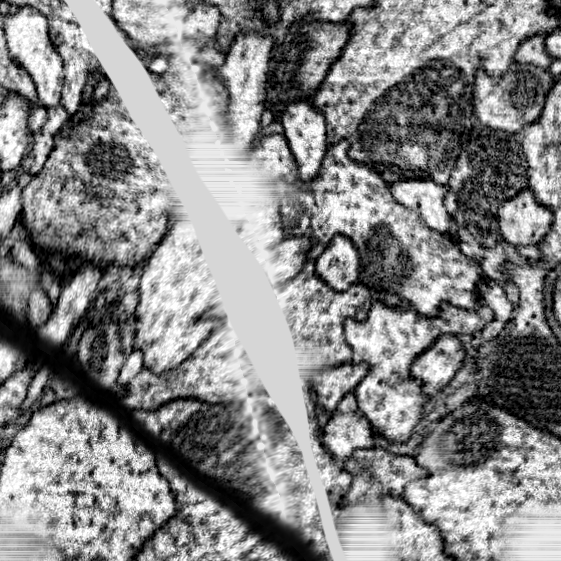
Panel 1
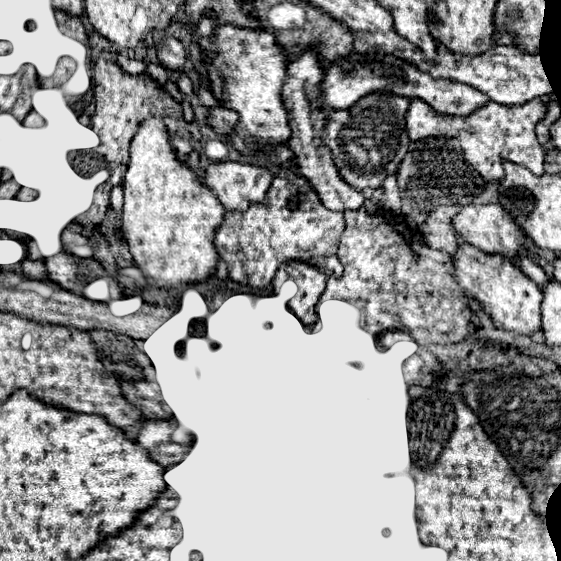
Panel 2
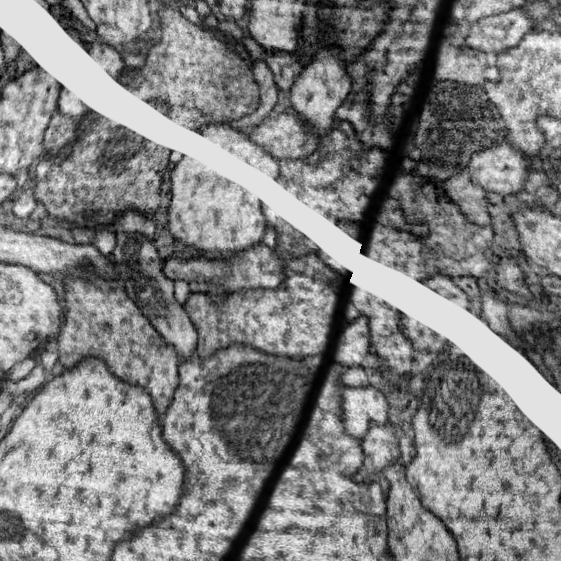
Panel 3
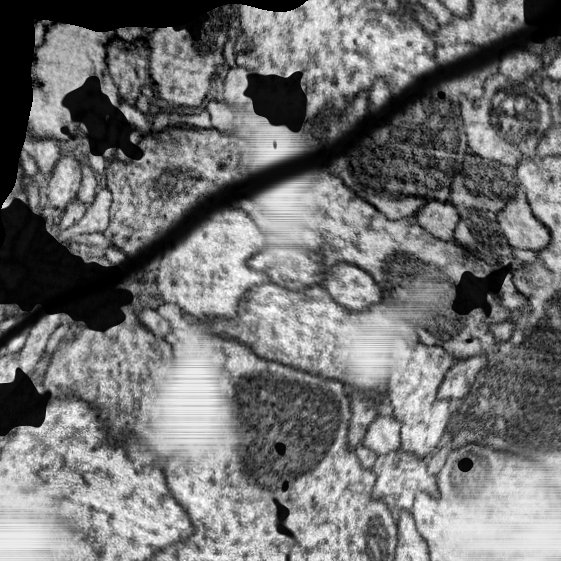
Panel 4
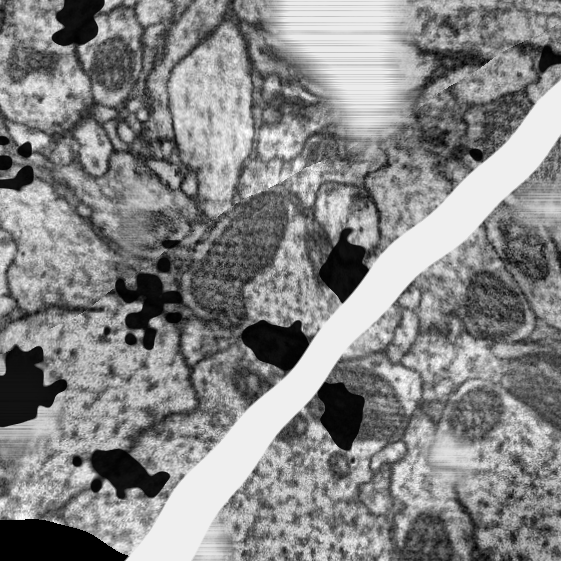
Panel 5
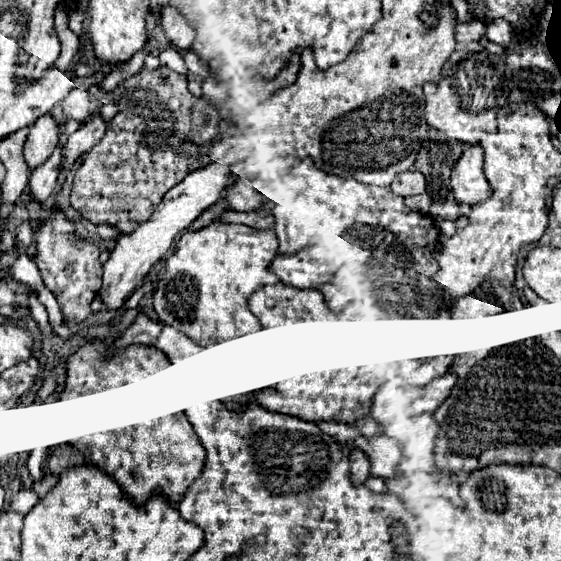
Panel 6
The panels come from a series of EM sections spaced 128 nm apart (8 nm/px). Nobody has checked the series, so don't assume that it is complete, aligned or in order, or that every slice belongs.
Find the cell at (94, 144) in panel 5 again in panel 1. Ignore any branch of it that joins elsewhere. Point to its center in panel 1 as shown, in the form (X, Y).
(29, 38)

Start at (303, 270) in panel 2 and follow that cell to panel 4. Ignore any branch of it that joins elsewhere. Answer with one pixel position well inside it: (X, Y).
(353, 286)

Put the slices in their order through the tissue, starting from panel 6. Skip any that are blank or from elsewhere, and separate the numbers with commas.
6, 4, 1, 3, 2, 5

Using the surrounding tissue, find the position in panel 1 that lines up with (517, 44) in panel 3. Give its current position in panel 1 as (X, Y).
(555, 73)

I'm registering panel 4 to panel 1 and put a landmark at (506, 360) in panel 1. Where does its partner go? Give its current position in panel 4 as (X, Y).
(524, 367)

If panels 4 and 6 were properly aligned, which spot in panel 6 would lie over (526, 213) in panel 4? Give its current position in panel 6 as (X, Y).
(482, 170)

